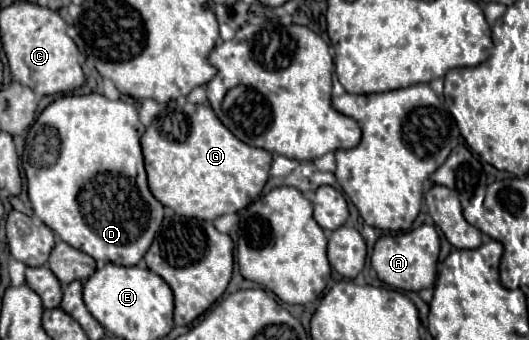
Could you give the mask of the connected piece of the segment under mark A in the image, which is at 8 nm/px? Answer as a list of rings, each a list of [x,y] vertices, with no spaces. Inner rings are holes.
[[[421,225],[407,233],[397,235],[383,235],[371,255],[371,267],[377,271],[379,279],[391,287],[403,291],[421,291],[435,285],[437,275],[437,259],[439,259],[439,233],[433,225]]]

